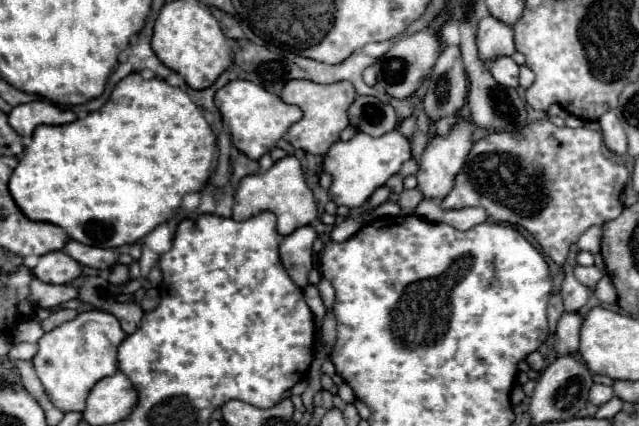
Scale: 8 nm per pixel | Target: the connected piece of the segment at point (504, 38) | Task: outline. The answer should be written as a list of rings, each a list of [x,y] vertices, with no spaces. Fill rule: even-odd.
[[[485,16],[477,24],[477,50],[479,58],[485,64],[491,64],[495,58],[513,56],[513,28],[495,20],[493,16]]]

